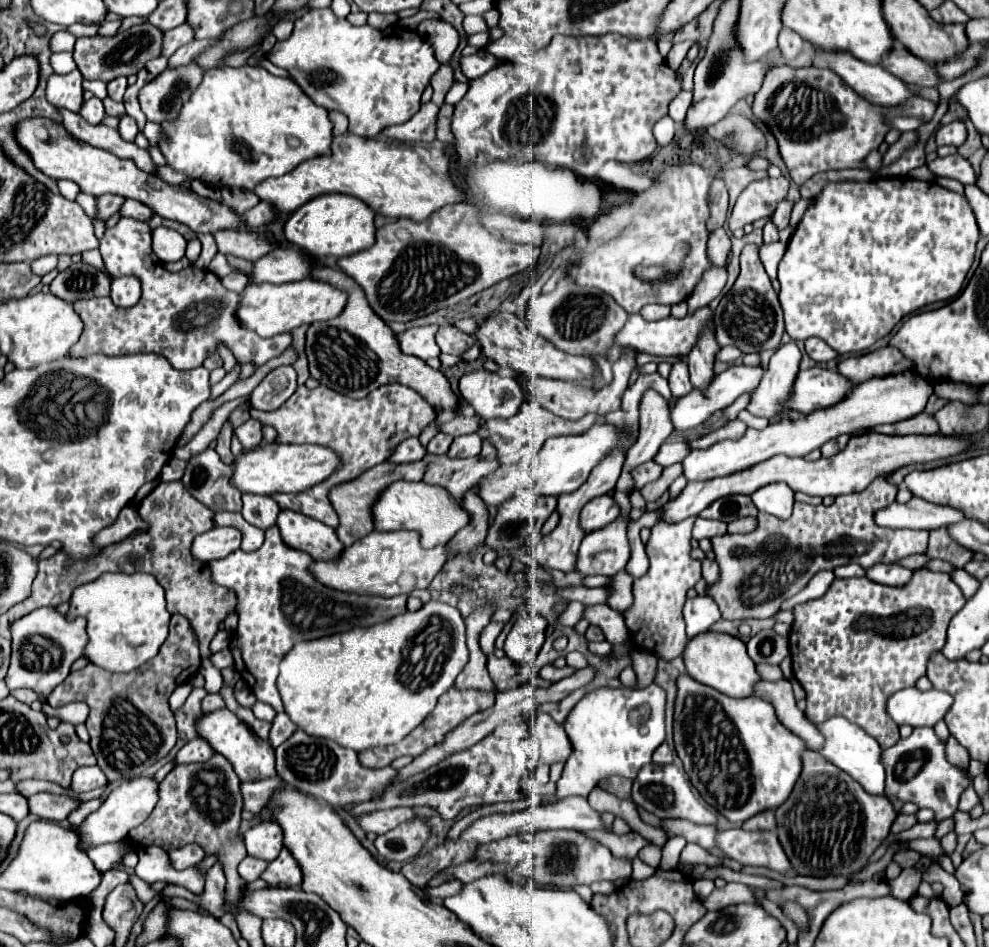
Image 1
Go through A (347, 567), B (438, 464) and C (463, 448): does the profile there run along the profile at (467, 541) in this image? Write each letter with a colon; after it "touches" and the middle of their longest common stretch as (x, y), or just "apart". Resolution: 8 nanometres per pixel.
A: touches (447, 551)
B: touches (468, 490)
C: apart

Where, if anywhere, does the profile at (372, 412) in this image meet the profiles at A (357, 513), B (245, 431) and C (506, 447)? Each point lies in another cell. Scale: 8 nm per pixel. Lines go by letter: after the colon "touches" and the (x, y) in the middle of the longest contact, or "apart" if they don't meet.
A: touches (347, 481)
B: touches (257, 419)
C: apart

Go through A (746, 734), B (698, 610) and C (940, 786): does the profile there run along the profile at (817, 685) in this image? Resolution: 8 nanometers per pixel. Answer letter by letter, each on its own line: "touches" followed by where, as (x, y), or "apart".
A: apart
B: apart
C: touches (892, 745)

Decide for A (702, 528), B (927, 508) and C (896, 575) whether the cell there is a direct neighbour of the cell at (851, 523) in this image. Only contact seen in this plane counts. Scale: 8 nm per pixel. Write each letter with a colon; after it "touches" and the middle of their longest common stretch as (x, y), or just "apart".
A: touches (718, 535)
B: touches (895, 527)
C: touches (879, 562)

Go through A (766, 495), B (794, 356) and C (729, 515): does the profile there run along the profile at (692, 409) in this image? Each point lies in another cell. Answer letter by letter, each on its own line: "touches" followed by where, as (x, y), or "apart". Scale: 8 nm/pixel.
A: apart
B: touches (760, 381)
C: apart

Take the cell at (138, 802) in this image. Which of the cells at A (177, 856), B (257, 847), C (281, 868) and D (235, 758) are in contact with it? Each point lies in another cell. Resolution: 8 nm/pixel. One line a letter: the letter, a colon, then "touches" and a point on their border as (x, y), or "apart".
A: apart
B: apart
C: apart
D: apart

